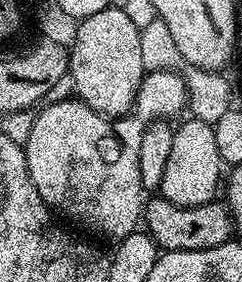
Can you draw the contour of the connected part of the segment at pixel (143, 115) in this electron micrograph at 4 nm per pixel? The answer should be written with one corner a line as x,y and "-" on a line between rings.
175,71
147,72
140,92
136,95
135,107
123,117
100,115
78,97
63,99
57,103
45,102
35,112
30,137
22,145
26,165
30,169
30,181
34,181
38,197
42,197
44,204
57,216
65,215
70,222
81,223
104,239
119,241
134,234
141,226
146,206
146,192
138,173
142,133
156,119
171,120
172,115
178,114
180,110
183,112
187,106
188,90
184,79

